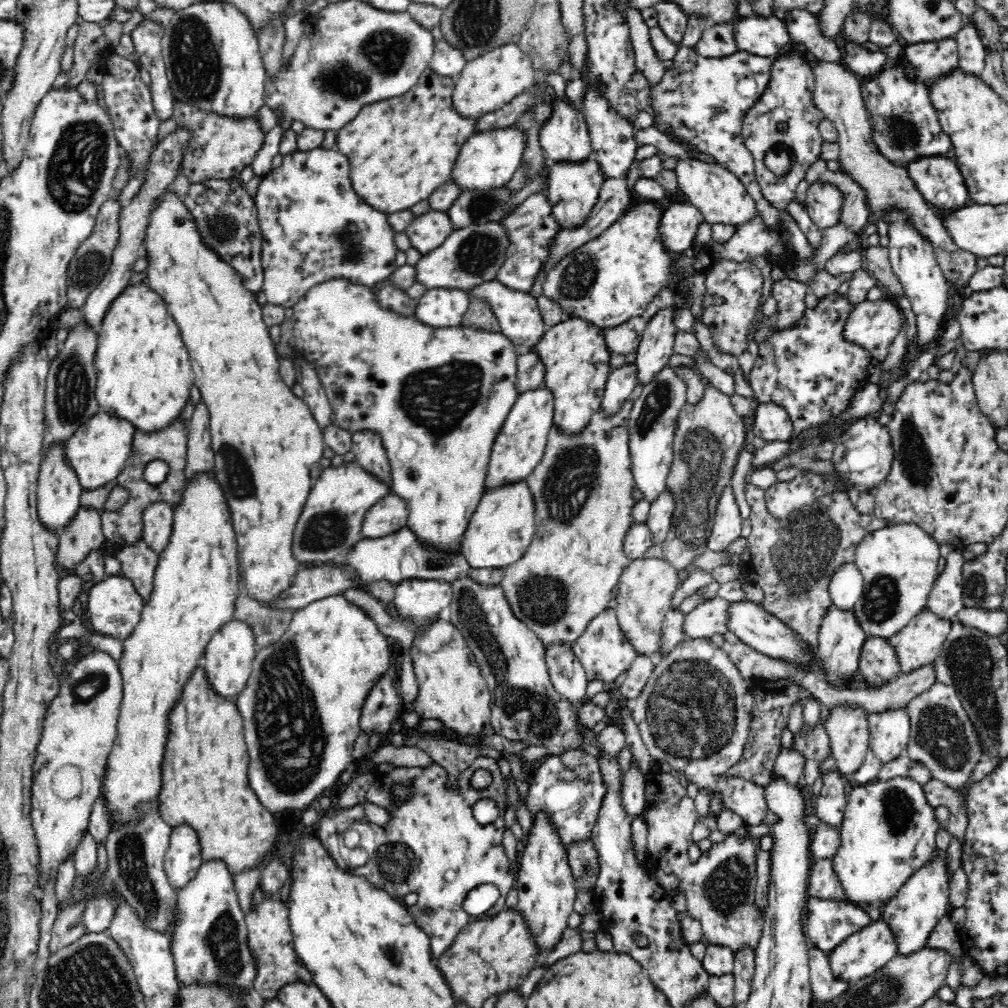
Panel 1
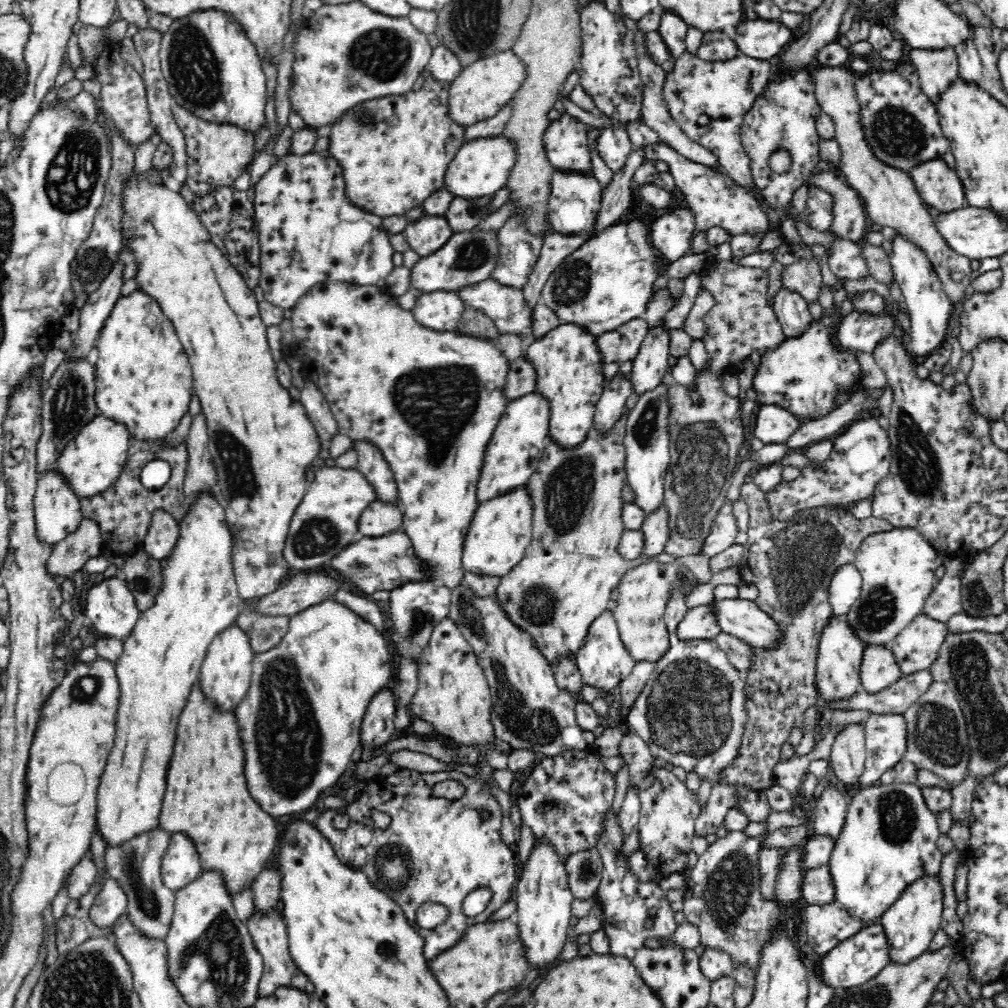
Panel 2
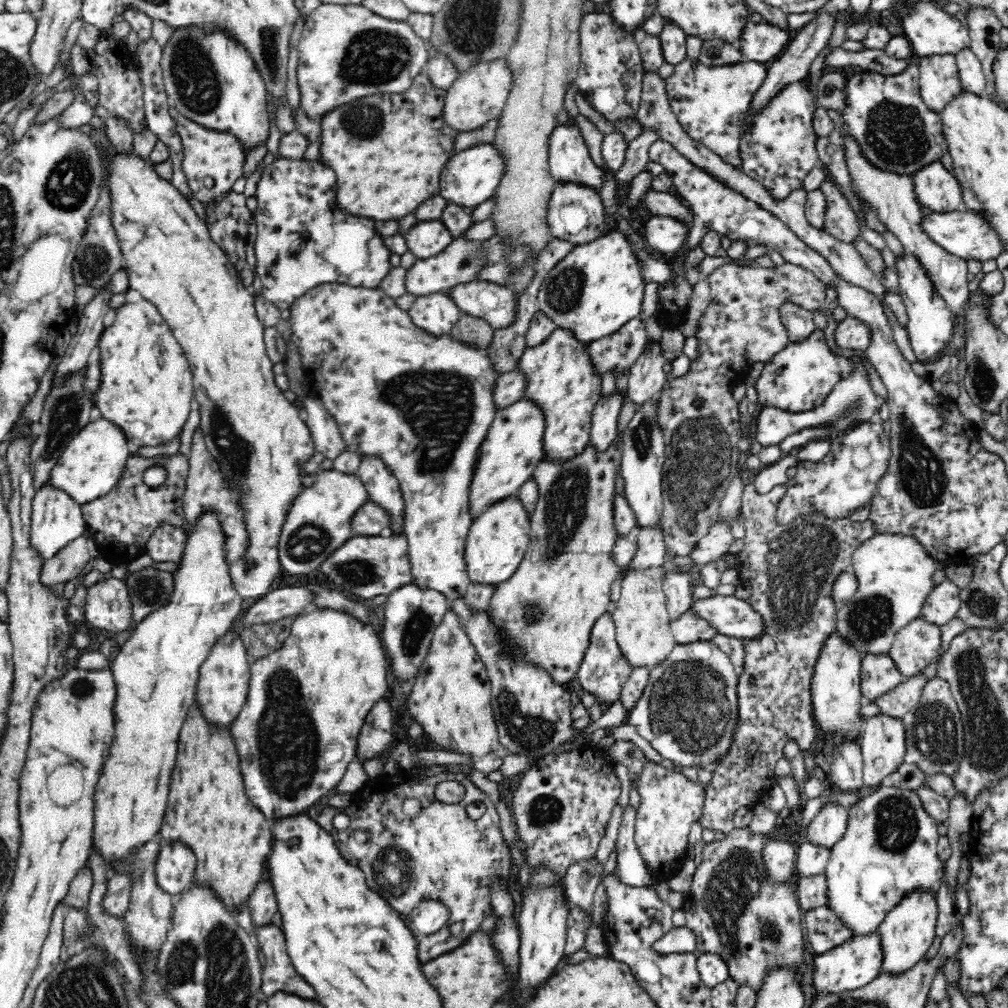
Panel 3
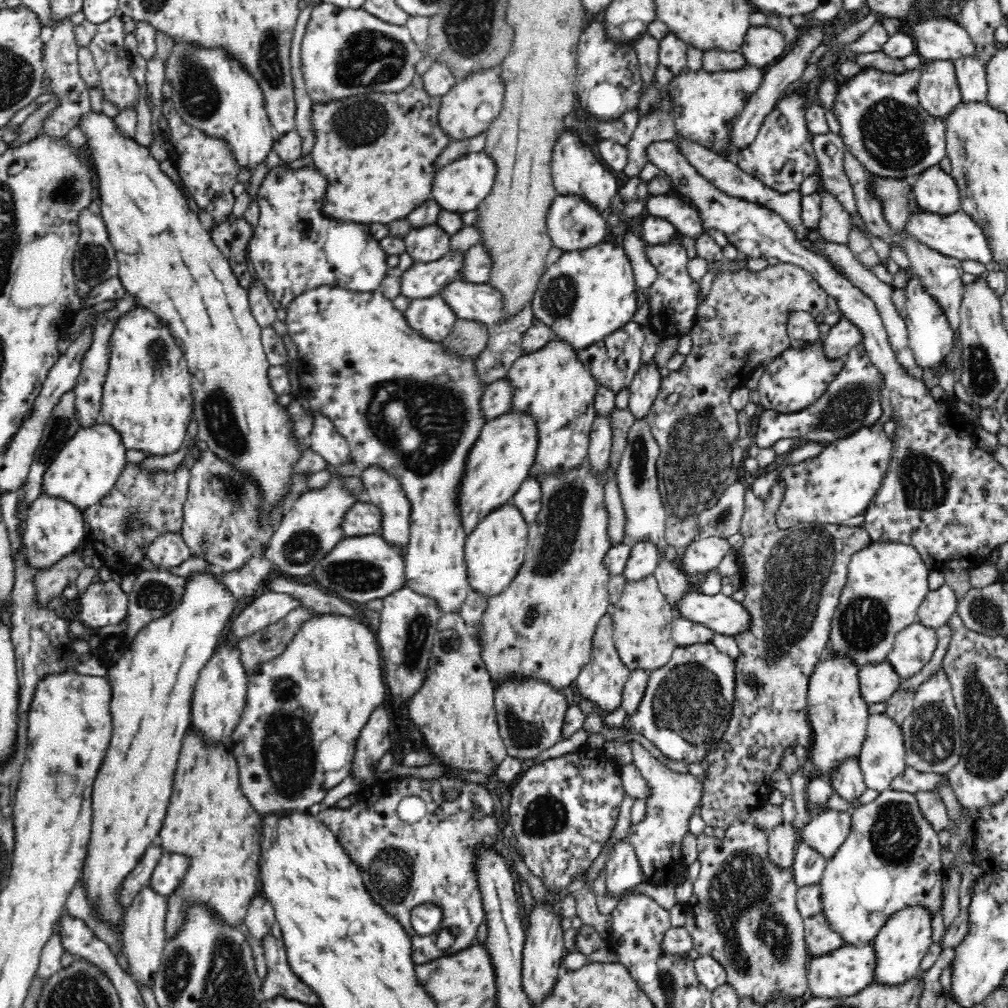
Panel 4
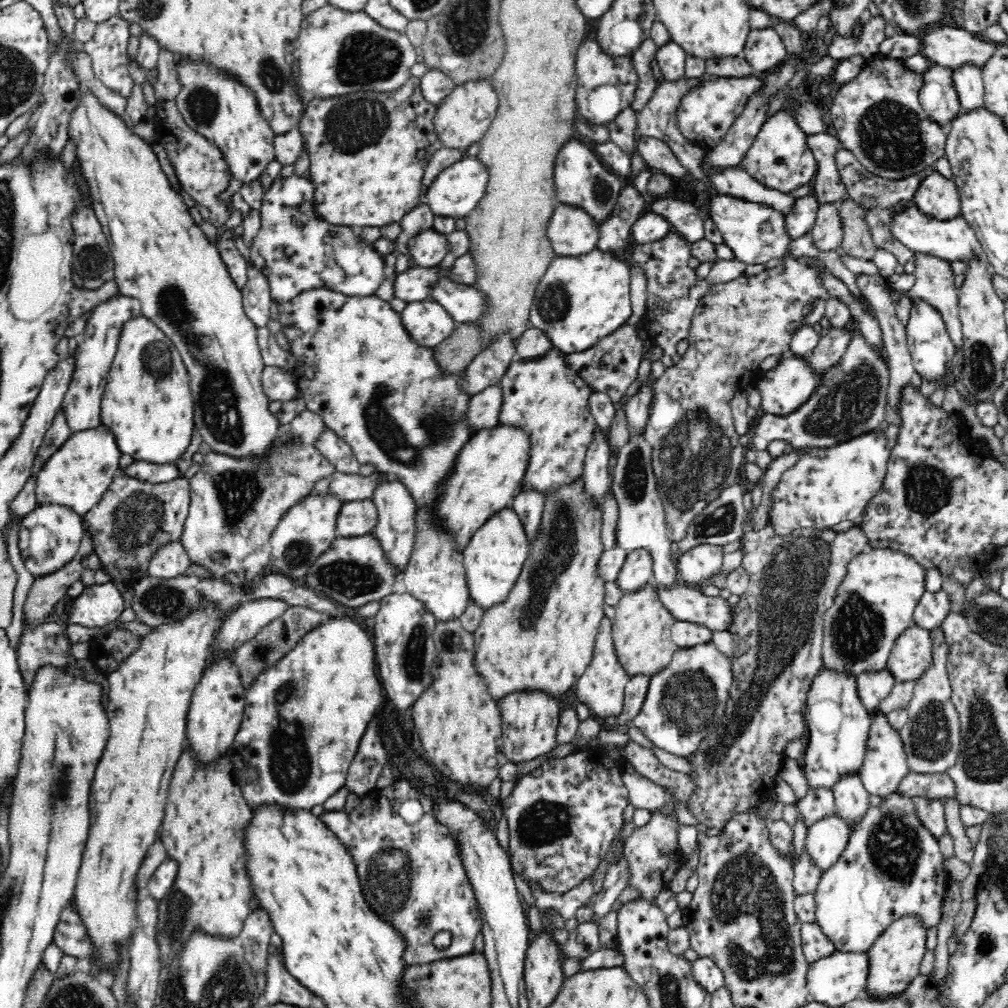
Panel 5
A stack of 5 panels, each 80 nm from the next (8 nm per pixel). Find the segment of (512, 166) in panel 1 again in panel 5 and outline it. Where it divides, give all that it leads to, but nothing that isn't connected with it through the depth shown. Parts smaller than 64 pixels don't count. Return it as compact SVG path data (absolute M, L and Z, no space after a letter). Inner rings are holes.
M476 155L473 157L465 156L450 167L440 171L440 174L430 184L424 201L432 208L435 216L466 218L480 204L481 199L485 197L489 181L489 167L486 163Z

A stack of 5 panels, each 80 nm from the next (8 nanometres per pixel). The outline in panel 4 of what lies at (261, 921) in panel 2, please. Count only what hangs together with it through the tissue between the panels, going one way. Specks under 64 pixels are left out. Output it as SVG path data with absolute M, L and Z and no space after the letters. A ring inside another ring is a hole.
M266 933L261 938L265 952L267 972L262 982L265 999L270 1000L278 995L289 999L298 999L308 1005L320 1004L318 995L298 975L294 974L288 962L287 950L283 938Z

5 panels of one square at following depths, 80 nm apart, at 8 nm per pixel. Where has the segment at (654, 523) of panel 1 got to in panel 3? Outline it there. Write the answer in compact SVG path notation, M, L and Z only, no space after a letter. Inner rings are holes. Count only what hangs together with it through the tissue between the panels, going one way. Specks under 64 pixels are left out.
M662 524L643 526L639 529L638 550L636 550L628 570L655 567L664 562L667 546Z

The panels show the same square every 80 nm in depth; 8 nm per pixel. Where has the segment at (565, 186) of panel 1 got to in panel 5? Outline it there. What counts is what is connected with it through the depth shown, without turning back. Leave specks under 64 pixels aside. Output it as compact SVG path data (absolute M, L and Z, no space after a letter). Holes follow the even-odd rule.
M559 202L547 224L555 256L581 255L597 248L600 225L584 208Z

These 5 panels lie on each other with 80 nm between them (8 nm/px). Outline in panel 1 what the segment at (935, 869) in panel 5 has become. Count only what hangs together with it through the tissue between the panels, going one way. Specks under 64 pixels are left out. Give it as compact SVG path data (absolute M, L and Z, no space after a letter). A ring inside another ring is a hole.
M895 776L866 785L854 785L840 824L840 848L832 858L834 869L846 889L846 900L868 911L872 901L884 899L888 902L902 883L919 866L931 859L931 855L937 850L935 836L939 828L935 808L928 803L923 786L909 776Z

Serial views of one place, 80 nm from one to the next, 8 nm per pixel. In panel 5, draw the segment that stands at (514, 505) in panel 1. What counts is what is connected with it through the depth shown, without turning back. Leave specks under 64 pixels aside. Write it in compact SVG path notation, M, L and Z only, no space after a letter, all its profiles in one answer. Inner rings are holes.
M509 505L490 515L464 545L469 595L482 610L506 598L528 558L529 541L520 515Z

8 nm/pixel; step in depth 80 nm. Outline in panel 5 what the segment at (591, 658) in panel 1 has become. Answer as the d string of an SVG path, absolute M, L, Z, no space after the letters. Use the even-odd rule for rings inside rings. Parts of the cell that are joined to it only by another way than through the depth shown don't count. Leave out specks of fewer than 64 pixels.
M604 617L601 620L595 638L593 660L588 666L588 669L582 674L582 677L578 678L578 681L575 683L576 697L589 706L594 716L600 718L618 716L623 710L624 690L630 678L631 676L628 675L627 670L621 666L616 655L612 621L610 621L610 618Z

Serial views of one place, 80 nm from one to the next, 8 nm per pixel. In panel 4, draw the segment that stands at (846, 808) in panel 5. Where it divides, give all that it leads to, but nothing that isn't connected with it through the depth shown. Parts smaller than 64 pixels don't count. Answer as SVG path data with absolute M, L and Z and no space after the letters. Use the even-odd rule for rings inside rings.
M847 756L831 770L830 782L834 792L844 800L860 798L867 790L860 768L859 756Z

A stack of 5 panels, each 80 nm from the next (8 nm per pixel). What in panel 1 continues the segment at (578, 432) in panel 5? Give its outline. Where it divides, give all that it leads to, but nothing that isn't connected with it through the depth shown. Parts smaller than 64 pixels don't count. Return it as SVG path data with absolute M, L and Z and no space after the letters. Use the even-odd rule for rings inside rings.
M570 315L568 319L549 327L533 350L538 351L542 361L546 363L543 385L554 391L554 424L560 425L568 433L582 430L589 423L592 413L602 407L606 382L614 369L610 366L613 354L606 342L605 329L577 315Z

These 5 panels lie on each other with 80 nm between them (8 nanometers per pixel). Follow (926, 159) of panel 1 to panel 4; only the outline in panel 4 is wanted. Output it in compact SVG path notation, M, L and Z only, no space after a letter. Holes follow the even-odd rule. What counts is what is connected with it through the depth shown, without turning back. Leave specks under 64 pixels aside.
M939 165L927 168L912 180L920 211L946 215L961 210L959 187L953 176L946 174Z

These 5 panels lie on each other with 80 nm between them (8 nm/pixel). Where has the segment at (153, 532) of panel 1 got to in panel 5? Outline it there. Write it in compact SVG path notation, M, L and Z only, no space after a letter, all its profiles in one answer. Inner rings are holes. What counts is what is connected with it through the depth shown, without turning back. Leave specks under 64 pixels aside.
M181 539L169 540L153 550L147 572L159 577L175 577L186 574L190 564L190 557Z

